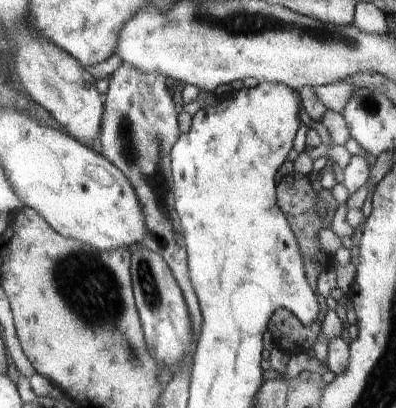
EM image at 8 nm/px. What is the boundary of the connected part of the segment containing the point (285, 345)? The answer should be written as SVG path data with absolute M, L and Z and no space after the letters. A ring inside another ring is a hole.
M319 295L321 314L318 322L305 326L298 318L286 308L278 308L270 316L267 330L270 331L276 347L289 355L301 355L308 352L314 345L316 337L321 330L321 324L328 311L325 299Z

